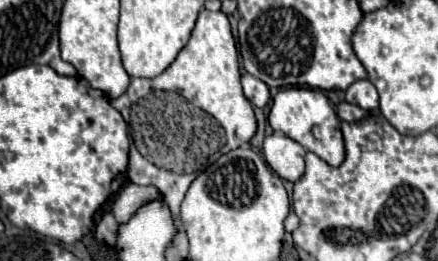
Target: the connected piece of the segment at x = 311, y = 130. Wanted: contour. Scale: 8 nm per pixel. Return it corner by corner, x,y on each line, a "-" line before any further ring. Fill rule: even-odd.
305,87
281,89
273,97
273,105
269,111
269,123
275,131
281,131
293,141
301,143
307,151
313,151
331,167
339,167
339,163
343,163
345,147
343,147
341,119
337,117
337,111
331,105
331,101
321,91
305,89

